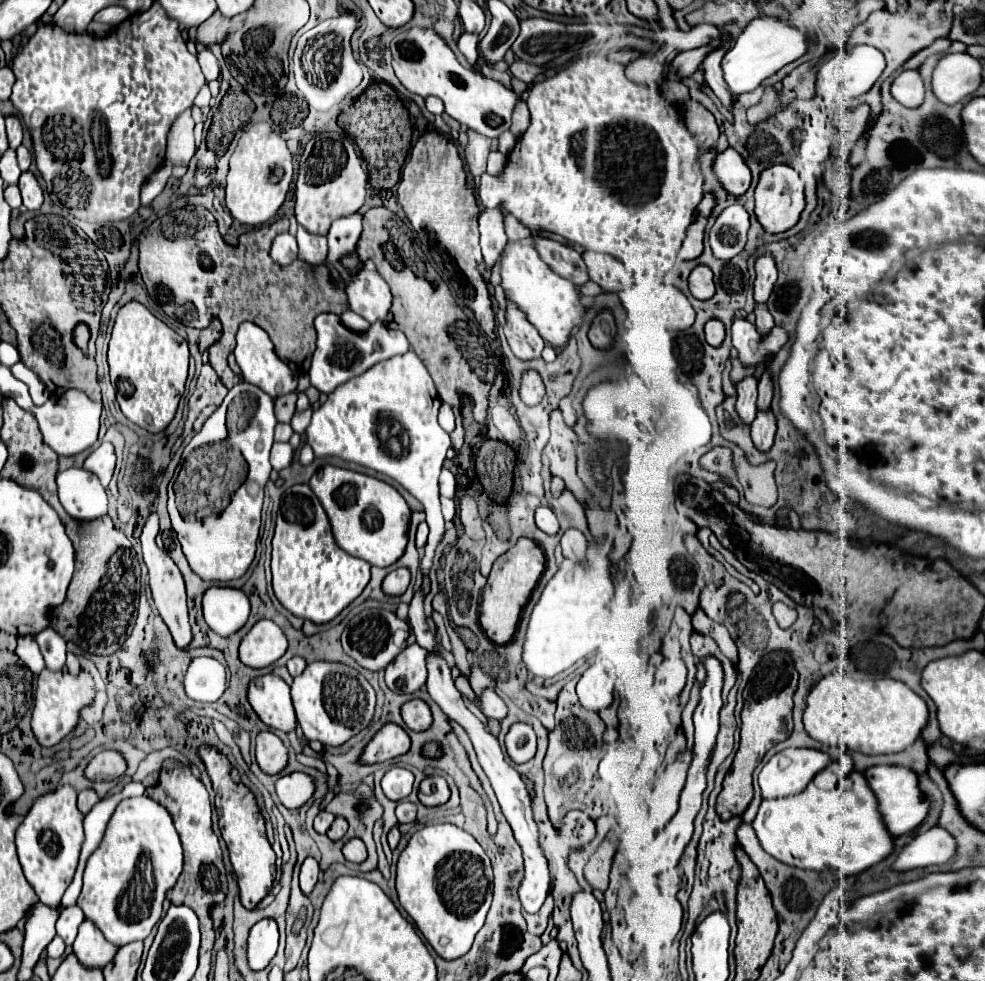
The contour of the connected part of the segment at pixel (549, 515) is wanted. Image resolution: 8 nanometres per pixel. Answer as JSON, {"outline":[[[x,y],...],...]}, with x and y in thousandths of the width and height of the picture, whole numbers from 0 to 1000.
{"outline":[[[547,517],[543,523],[543,531],[545,531],[545,537],[557,545],[563,545],[568,541],[568,531],[557,517]]]}

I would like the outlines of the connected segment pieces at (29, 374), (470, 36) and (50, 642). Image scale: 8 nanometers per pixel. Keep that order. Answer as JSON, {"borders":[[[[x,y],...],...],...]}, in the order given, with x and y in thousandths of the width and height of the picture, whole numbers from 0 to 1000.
{"borders":[[[[17,370],[17,372],[13,372],[10,376],[15,384],[22,384],[22,388],[29,393],[30,404],[38,414],[44,413],[51,406],[51,401],[45,390],[23,370]]],[[[470,34],[464,44],[466,44],[466,52],[474,58],[474,62],[476,62],[478,66],[482,66],[484,60],[486,60],[486,54],[484,54],[486,36],[484,36],[484,34]]],[[[46,641],[42,643],[42,647],[36,647],[36,653],[42,660],[42,666],[46,670],[48,682],[52,684],[60,684],[64,682],[68,670],[68,654],[67,652],[54,641]]]]}

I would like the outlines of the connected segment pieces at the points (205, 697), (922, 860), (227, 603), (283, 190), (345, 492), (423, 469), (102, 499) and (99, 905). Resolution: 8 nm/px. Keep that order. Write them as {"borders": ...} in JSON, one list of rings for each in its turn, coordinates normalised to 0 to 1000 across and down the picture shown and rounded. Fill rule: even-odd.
{"borders":[[[[200,670],[188,688],[188,704],[198,715],[220,715],[230,702],[228,680],[214,670]]],[[[947,843],[941,849],[935,849],[929,853],[907,880],[909,888],[923,888],[931,884],[941,882],[955,882],[961,880],[970,872],[972,859],[968,857],[968,851],[963,851],[955,843]]],[[[212,598],[206,604],[208,635],[226,649],[237,647],[249,637],[253,621],[253,611],[245,600]]],[[[273,125],[253,127],[247,131],[247,138],[235,158],[235,172],[230,178],[230,213],[245,227],[265,229],[287,209],[295,182],[297,162],[291,146],[275,131]]],[[[338,474],[324,478],[316,486],[314,496],[326,511],[336,531],[340,551],[348,562],[381,578],[395,578],[405,572],[413,556],[417,519],[401,496],[381,486]]],[[[413,358],[411,362],[379,372],[366,384],[342,394],[340,401],[318,419],[316,433],[312,435],[312,452],[316,454],[320,466],[340,464],[385,480],[407,492],[421,509],[429,513],[434,535],[438,539],[431,566],[427,570],[429,588],[436,586],[442,560],[454,541],[448,525],[444,488],[458,456],[458,448],[444,429],[446,415],[448,407],[434,374],[421,362],[421,358]],[[399,429],[405,431],[403,437],[399,435]]],[[[72,476],[58,484],[58,496],[60,511],[72,527],[90,531],[109,523],[107,496],[94,482],[82,476]]],[[[135,812],[119,821],[107,853],[90,874],[84,890],[84,908],[78,923],[115,963],[145,959],[163,937],[168,910],[180,900],[186,886],[186,865],[176,835],[153,812]]]]}

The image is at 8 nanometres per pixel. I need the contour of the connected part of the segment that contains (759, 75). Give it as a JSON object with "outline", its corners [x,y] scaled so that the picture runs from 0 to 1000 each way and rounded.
{"outline":[[[781,15],[769,17],[756,28],[756,32],[746,40],[744,48],[736,54],[734,64],[732,64],[734,74],[736,74],[736,83],[738,83],[740,91],[748,97],[764,93],[779,78],[787,76],[793,68],[815,58],[819,54],[819,50],[821,50],[819,36],[811,28],[799,23],[793,17],[781,17]]]}

